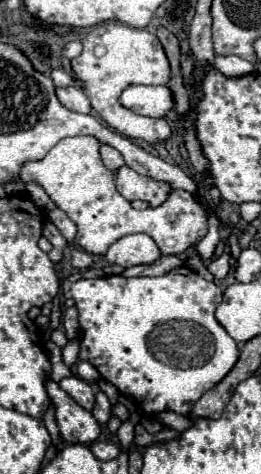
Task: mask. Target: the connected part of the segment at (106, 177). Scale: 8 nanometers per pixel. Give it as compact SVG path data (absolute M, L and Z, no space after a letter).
M66 137L58 141L44 159L28 161L20 169L20 179L24 183L36 181L42 185L50 199L76 223L76 243L86 253L104 255L120 237L130 233L146 233L156 241L162 255L182 255L208 233L204 209L188 191L182 189L174 189L168 201L156 209L132 209L132 205L116 191L114 173L102 163L98 149L100 141L96 137Z

